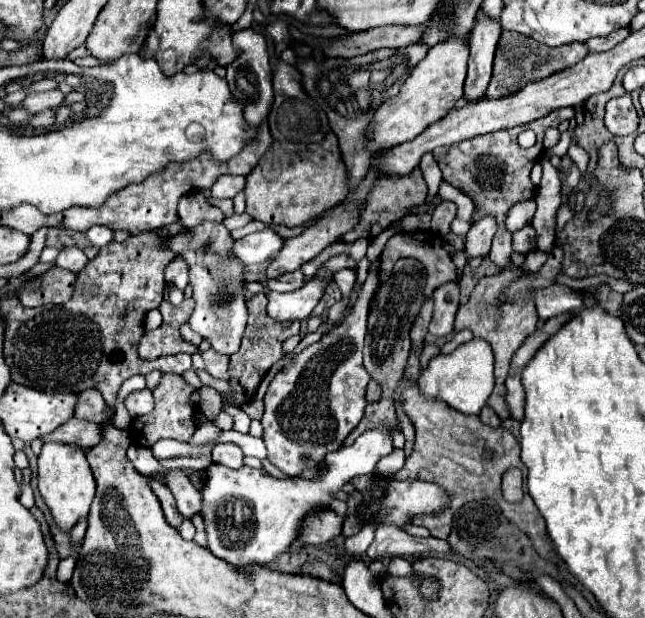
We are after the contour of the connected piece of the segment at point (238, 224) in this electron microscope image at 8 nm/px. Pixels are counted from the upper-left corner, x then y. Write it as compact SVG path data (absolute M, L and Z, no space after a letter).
M245 212L242 214L235 213L232 216L225 218L222 223L229 229L229 231L232 231L244 227L252 220L253 219Z

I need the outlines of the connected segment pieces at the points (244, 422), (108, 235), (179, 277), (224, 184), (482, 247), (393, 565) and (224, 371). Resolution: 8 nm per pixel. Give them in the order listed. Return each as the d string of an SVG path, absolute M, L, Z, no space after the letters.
M223 405L222 410L229 414L234 420L233 429L241 433L248 433L251 419L239 407Z
M93 227L93 229L89 229L89 233L87 233L87 239L89 239L89 243L91 243L91 247L95 247L95 249L101 249L101 247L105 247L107 243L111 243L111 239L113 239L113 231L111 229L105 229L105 227Z
M171 261L165 267L165 279L173 281L181 291L187 287L187 269L185 269L185 261Z
M225 175L218 177L211 187L211 196L215 198L233 199L239 191L245 191L245 177Z
M493 215L479 219L467 233L467 241L465 241L467 255L469 257L487 255L491 249L491 241L493 241L495 233L497 233L497 221Z
M393 557L387 569L389 569L391 575L409 575L411 573L411 563L403 557Z
M205 351L203 359L205 359L205 371L209 375L225 379L225 381L229 379L229 357L227 355L217 355L217 353Z

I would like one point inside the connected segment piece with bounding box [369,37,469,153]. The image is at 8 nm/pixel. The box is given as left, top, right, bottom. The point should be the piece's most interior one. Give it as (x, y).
(432, 89)

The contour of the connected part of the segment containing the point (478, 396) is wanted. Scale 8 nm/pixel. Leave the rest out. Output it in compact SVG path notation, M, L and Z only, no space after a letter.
M471 339L459 345L449 355L435 355L429 365L421 371L419 389L429 397L437 397L445 401L449 407L461 413L479 413L481 407L487 403L493 391L493 351L485 339Z

